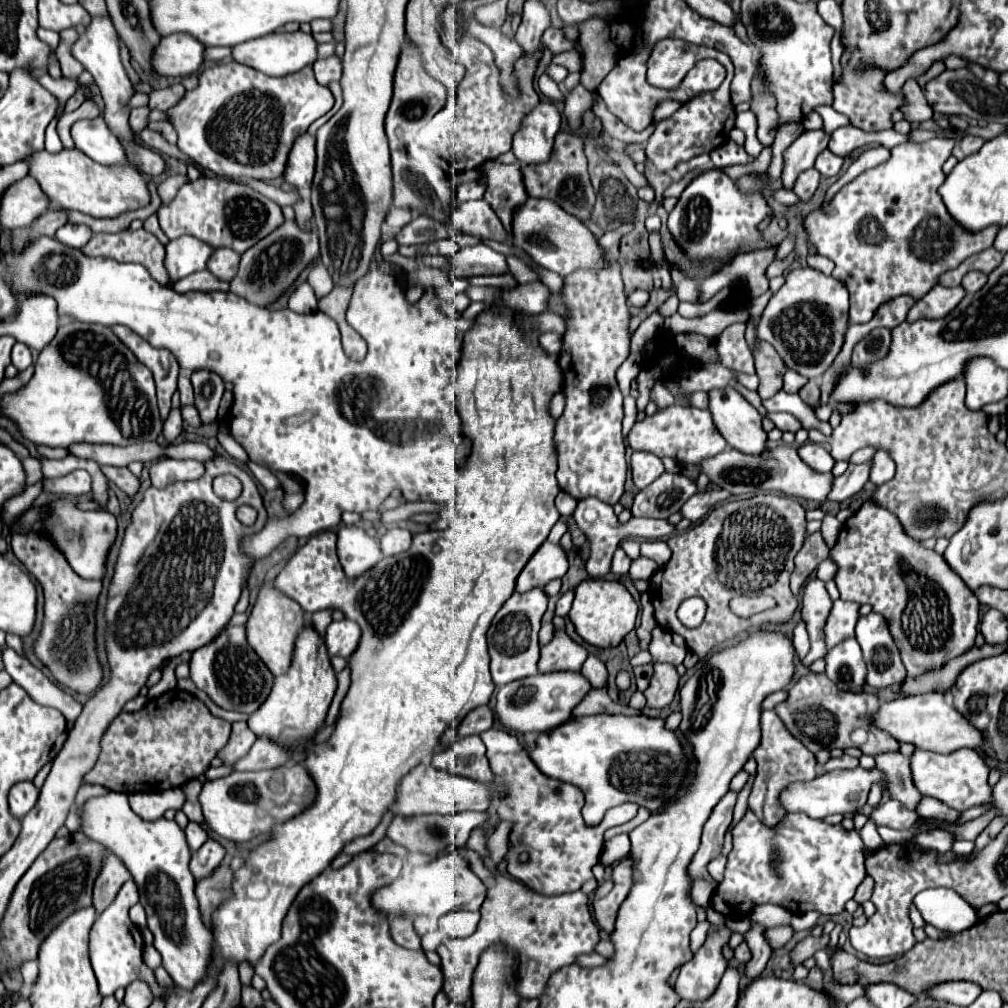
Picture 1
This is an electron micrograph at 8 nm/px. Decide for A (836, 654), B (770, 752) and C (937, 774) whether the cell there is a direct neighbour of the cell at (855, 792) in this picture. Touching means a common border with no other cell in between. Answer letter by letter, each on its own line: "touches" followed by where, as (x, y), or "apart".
A: apart
B: touches (785, 787)
C: apart

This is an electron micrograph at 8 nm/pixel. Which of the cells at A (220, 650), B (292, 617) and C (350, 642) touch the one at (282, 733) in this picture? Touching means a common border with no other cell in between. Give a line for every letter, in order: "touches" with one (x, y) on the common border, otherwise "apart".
A: touches (265, 698)
B: touches (293, 650)
C: touches (326, 648)

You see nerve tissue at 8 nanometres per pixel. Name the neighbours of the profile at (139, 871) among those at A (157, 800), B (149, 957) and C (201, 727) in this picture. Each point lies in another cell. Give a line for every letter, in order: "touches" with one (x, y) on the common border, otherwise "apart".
A: touches (137, 813)
B: touches (159, 953)
C: touches (119, 791)

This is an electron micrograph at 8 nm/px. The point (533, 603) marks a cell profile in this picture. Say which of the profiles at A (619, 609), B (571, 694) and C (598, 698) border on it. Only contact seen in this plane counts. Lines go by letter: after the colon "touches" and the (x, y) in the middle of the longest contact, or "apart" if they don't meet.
A: apart
B: touches (519, 679)
C: apart

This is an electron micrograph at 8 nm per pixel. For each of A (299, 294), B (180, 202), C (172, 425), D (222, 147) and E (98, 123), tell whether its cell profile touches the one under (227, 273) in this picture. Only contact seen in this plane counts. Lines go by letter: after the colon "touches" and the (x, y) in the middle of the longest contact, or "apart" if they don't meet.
A: apart
B: touches (230, 248)
C: apart
D: apart
E: apart

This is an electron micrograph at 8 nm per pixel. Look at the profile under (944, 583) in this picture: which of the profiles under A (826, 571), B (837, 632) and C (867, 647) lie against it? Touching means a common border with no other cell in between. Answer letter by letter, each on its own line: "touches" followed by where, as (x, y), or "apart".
A: touches (835, 564)
B: touches (851, 601)
C: touches (893, 640)

